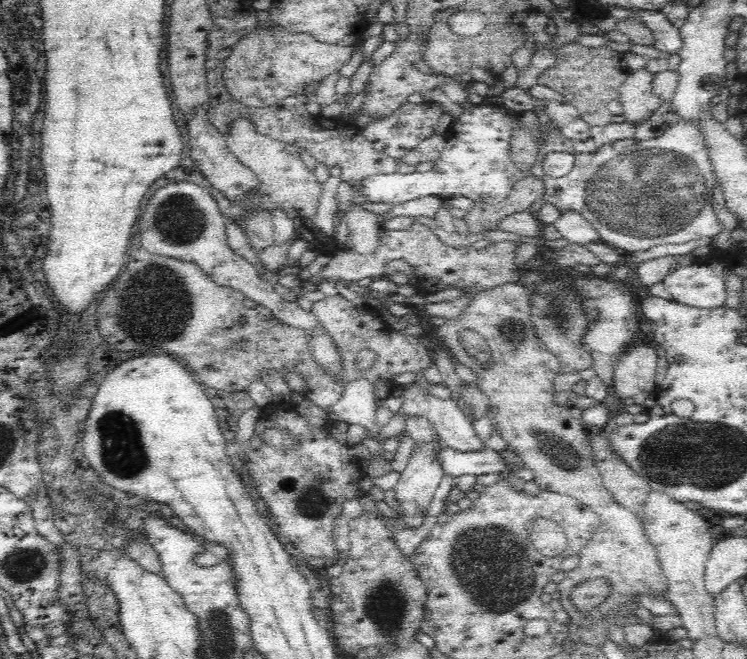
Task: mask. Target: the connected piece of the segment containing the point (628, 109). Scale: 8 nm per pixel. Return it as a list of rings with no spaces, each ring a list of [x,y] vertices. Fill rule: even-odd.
[[[642,68],[630,72],[619,90],[619,101],[626,122],[644,122],[657,108],[664,108],[661,98],[653,91],[656,73]]]

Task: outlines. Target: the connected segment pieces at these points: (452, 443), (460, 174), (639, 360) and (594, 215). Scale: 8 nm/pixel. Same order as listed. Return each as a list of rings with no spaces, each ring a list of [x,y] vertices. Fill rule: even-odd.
[[[415,383],[401,387],[403,389],[403,393],[401,394],[403,405],[397,413],[394,413],[387,425],[379,428],[378,435],[380,435],[380,438],[386,440],[387,438],[406,434],[405,426],[408,420],[423,416],[436,429],[439,438],[441,438],[443,448],[454,449],[460,452],[478,452],[479,450],[485,449],[484,443],[474,432],[472,423],[470,423],[466,415],[464,415],[464,412],[460,410],[460,407],[452,399],[442,400],[431,394],[424,395]]]
[[[492,105],[472,107],[463,111],[449,126],[445,137],[446,148],[440,160],[430,171],[420,173],[414,171],[401,174],[398,171],[392,174],[372,174],[362,180],[360,195],[364,202],[372,204],[404,204],[410,200],[437,196],[442,199],[452,194],[464,194],[474,202],[494,204],[504,200],[510,194],[510,188],[527,176],[515,166],[511,160],[510,138],[514,124],[521,124],[519,114],[494,108]]]
[[[636,343],[624,351],[614,369],[612,387],[621,400],[634,399],[640,392],[650,392],[654,388],[659,356],[650,343]]]
[[[678,119],[660,138],[649,141],[627,139],[612,142],[608,146],[602,146],[594,154],[576,152],[573,144],[561,135],[556,126],[553,128],[556,132],[550,128],[548,131],[544,127],[542,129],[546,132],[546,144],[540,147],[538,162],[531,170],[531,176],[544,183],[543,197],[547,204],[553,204],[564,211],[580,211],[598,231],[604,245],[621,253],[642,252],[650,250],[653,246],[685,245],[701,238],[714,238],[722,230],[712,204],[715,175],[700,125],[694,121]],[[554,152],[570,153],[574,156],[574,164],[568,174],[551,177],[544,173],[541,163],[546,155]]]

